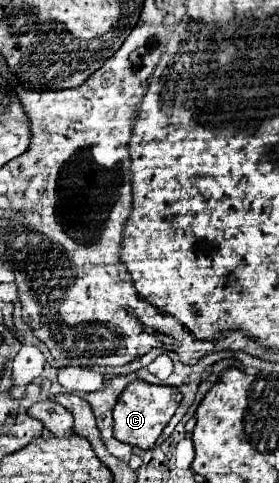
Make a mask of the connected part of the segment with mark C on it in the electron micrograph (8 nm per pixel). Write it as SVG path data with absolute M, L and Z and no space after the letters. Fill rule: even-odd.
M141 379L131 381L113 409L113 437L131 447L151 449L155 445L155 441L159 439L163 427L173 417L179 403L181 403L181 393L177 391L177 387L151 385Z

